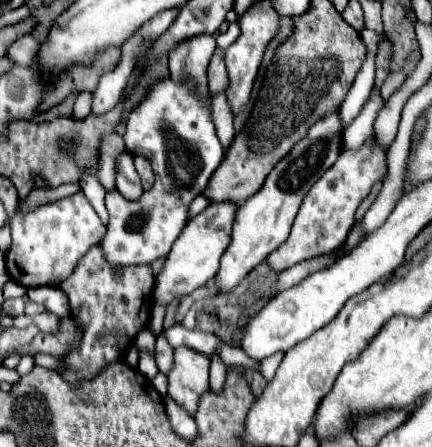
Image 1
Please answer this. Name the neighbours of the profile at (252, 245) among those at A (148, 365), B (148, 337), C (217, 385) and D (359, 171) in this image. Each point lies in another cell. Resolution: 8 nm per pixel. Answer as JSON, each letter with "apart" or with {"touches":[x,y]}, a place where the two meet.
{"A":"apart","B":"apart","C":"apart","D":{"touches":[301,204]}}

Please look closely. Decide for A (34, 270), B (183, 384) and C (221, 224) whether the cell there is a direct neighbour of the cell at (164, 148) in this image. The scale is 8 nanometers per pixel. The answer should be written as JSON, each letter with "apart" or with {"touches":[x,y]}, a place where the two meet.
{"A":{"touches":[103,234]},"B":"apart","C":{"touches":[176,237]}}

